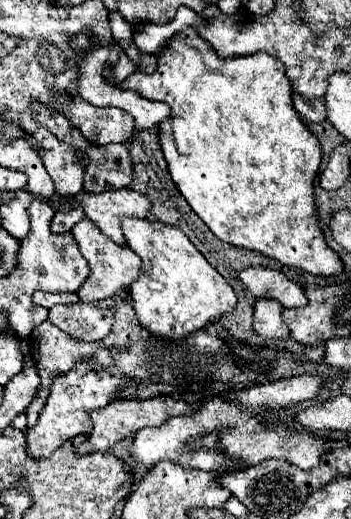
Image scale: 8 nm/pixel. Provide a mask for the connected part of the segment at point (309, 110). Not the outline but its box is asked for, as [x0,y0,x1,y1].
[295,93,327,123]

